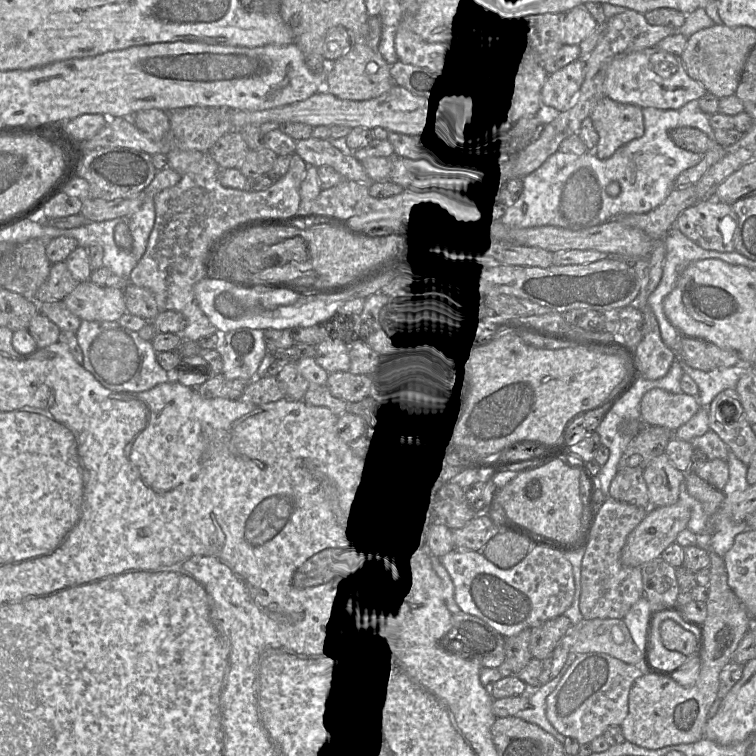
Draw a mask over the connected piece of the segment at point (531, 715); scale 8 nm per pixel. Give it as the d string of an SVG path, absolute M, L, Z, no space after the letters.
M570 652L562 669L553 680L538 687L537 689L530 689L529 694L527 695L529 707L525 710L519 711L514 716L525 720L526 722L538 725L562 744L566 737L560 734L550 724L546 717L546 698L556 688L570 665L576 660L577 656L578 654Z

